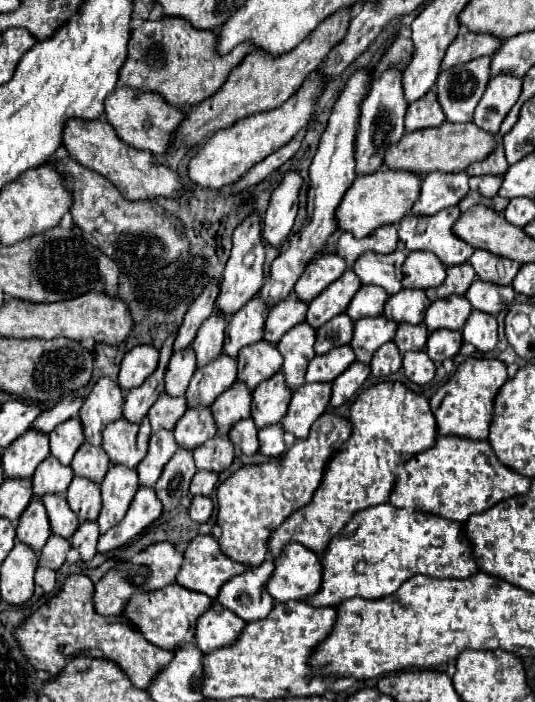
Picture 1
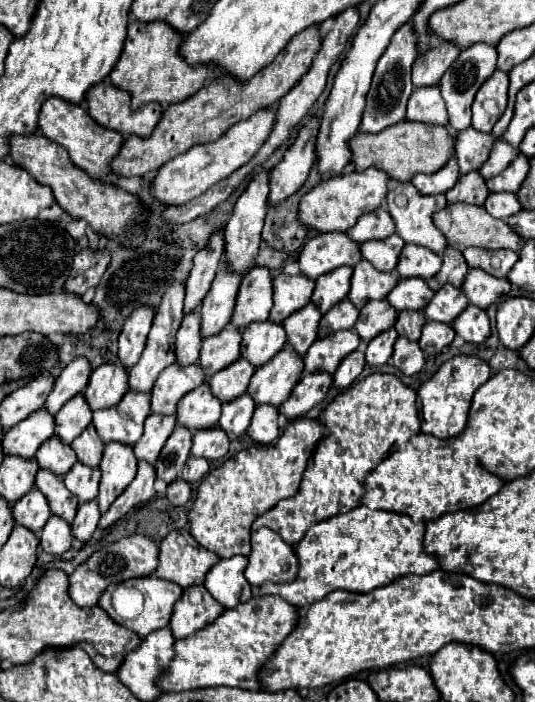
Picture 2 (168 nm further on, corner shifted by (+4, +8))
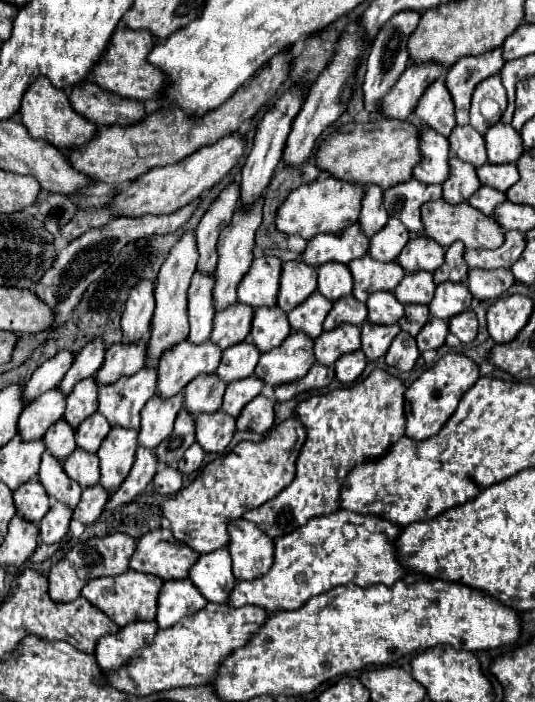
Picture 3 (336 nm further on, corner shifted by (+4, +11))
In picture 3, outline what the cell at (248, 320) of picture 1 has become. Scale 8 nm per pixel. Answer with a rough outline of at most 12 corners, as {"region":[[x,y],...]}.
{"region":[[252,261],[238,285],[238,301],[276,305],[282,261]]}

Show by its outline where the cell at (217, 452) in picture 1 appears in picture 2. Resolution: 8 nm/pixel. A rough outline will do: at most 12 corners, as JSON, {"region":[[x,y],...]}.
{"region":[[222,428],[198,430],[192,456],[220,460],[230,440]]}

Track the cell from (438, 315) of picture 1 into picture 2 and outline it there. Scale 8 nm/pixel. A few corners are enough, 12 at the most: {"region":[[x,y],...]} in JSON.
{"region":[[444,284],[424,308],[426,320],[452,324],[468,306],[462,290]]}

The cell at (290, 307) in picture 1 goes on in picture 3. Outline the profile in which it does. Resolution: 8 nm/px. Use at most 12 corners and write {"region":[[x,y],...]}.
{"region":[[284,263],[278,307],[290,313],[316,291],[316,269]]}

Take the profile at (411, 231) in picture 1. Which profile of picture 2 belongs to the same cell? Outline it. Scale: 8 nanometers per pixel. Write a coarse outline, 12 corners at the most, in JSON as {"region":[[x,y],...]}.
{"region":[[410,182],[392,184],[386,202],[404,242],[438,254],[448,248],[432,214],[444,194],[424,196]]}

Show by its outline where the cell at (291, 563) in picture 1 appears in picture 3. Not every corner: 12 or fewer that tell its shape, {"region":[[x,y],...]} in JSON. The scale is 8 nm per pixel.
{"region":[[230,521],[232,573],[238,581],[272,567],[274,541],[254,523]]}

